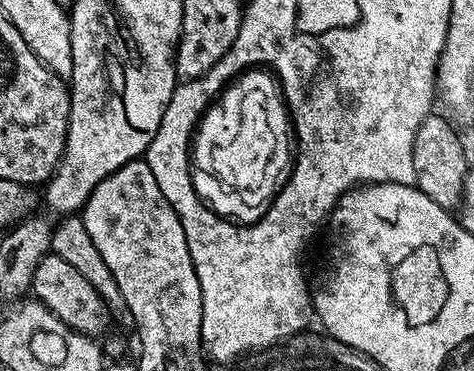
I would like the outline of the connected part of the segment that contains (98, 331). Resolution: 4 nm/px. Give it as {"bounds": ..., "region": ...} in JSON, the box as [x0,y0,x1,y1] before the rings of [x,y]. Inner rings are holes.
{"bounds":[31,253,111,337],"region":[[[47,253],[39,261],[39,265],[35,265],[31,295],[44,307],[51,309],[51,313],[55,313],[59,321],[63,321],[80,335],[101,337],[110,330],[111,308],[105,304],[95,285],[91,285],[91,281],[87,281],[83,273],[79,273],[72,265],[67,265],[67,261],[63,261],[63,257],[56,253]]]}

